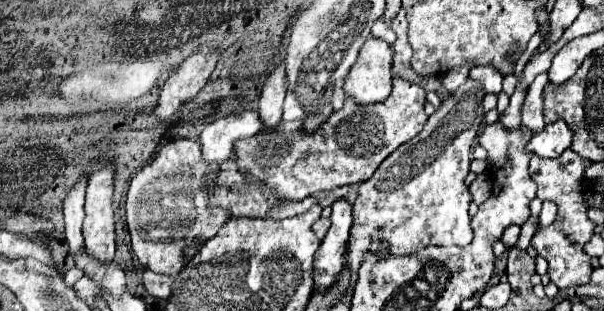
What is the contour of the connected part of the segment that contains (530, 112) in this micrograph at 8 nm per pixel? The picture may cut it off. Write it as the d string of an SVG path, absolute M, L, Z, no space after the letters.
M540 73L530 89L528 89L528 97L524 99L524 109L522 109L522 127L530 129L532 135L536 135L536 131L542 131L544 127L544 117L542 117L542 89L548 83L548 75Z

